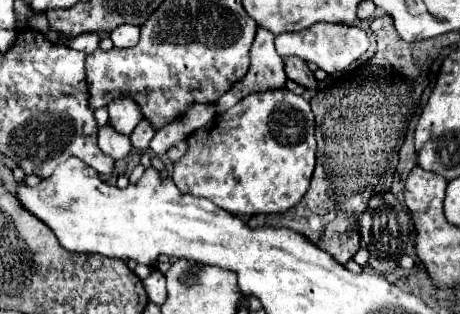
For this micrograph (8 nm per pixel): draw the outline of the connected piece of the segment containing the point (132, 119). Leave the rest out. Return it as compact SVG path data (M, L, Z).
M118 98L116 102L108 104L108 126L112 126L116 132L130 136L140 120L142 114L130 98Z

